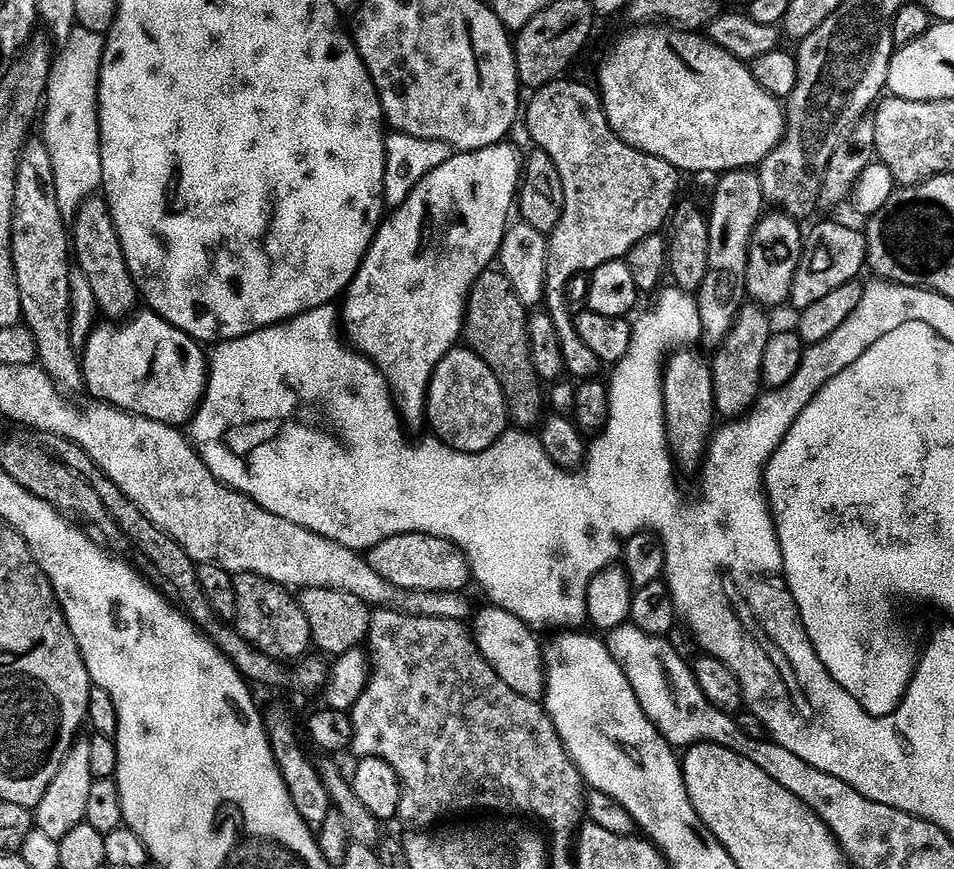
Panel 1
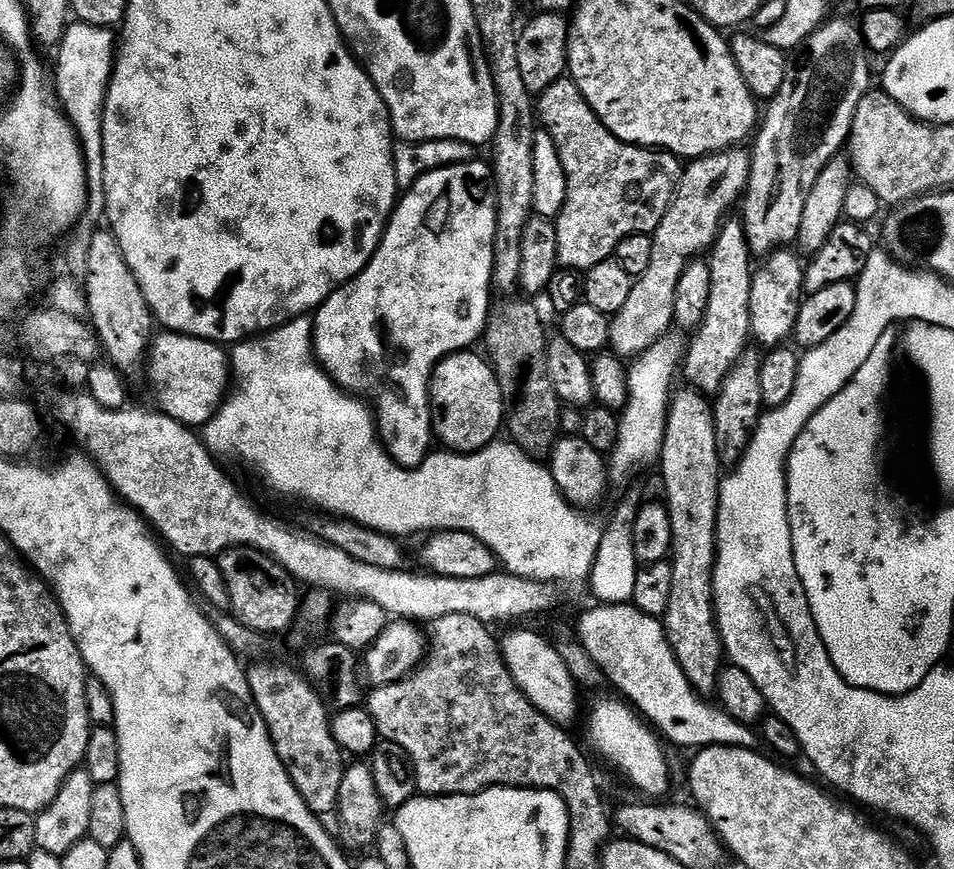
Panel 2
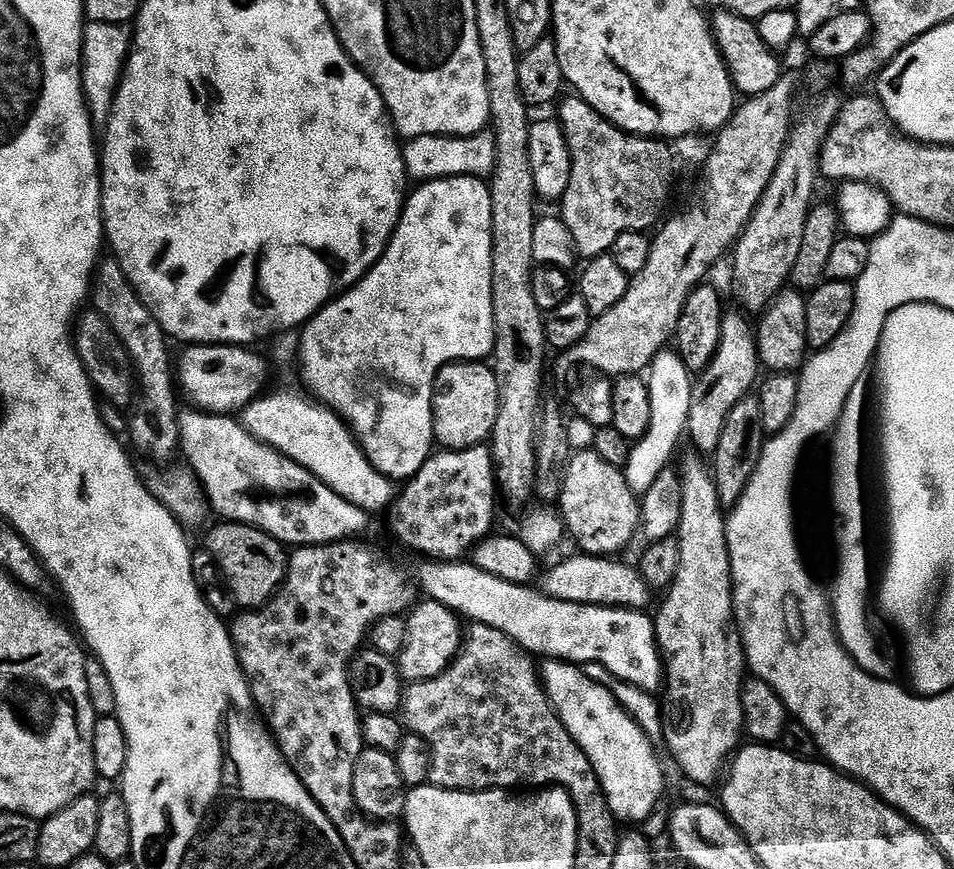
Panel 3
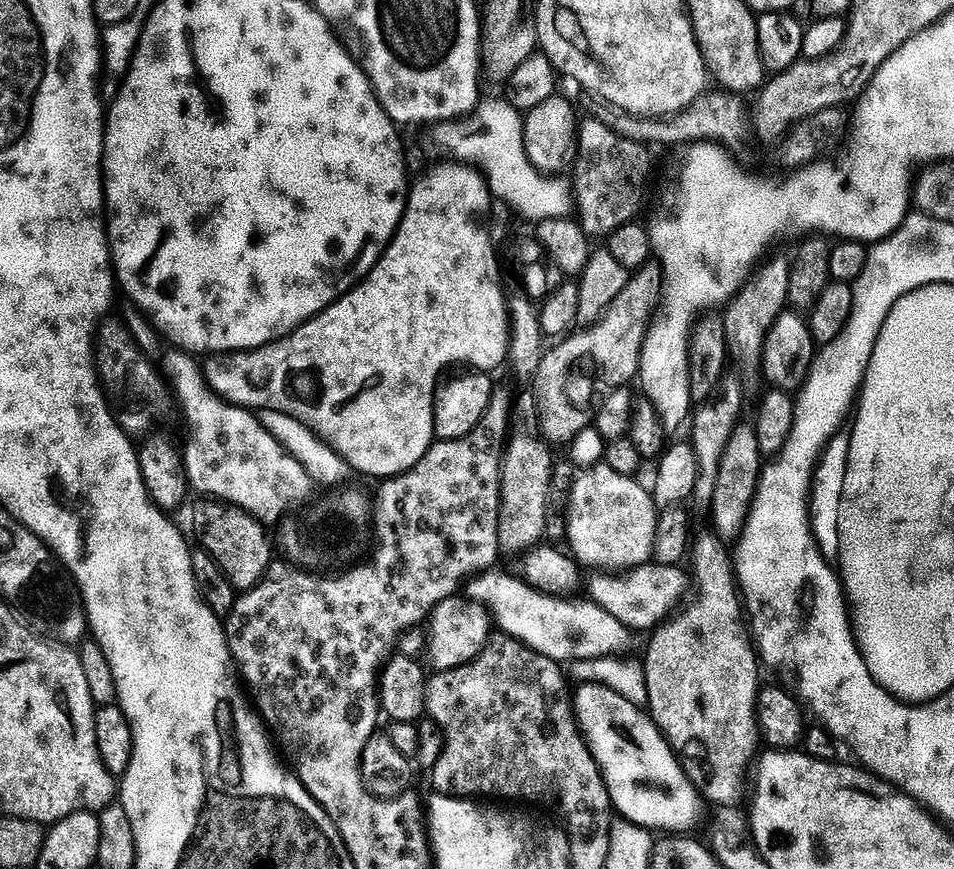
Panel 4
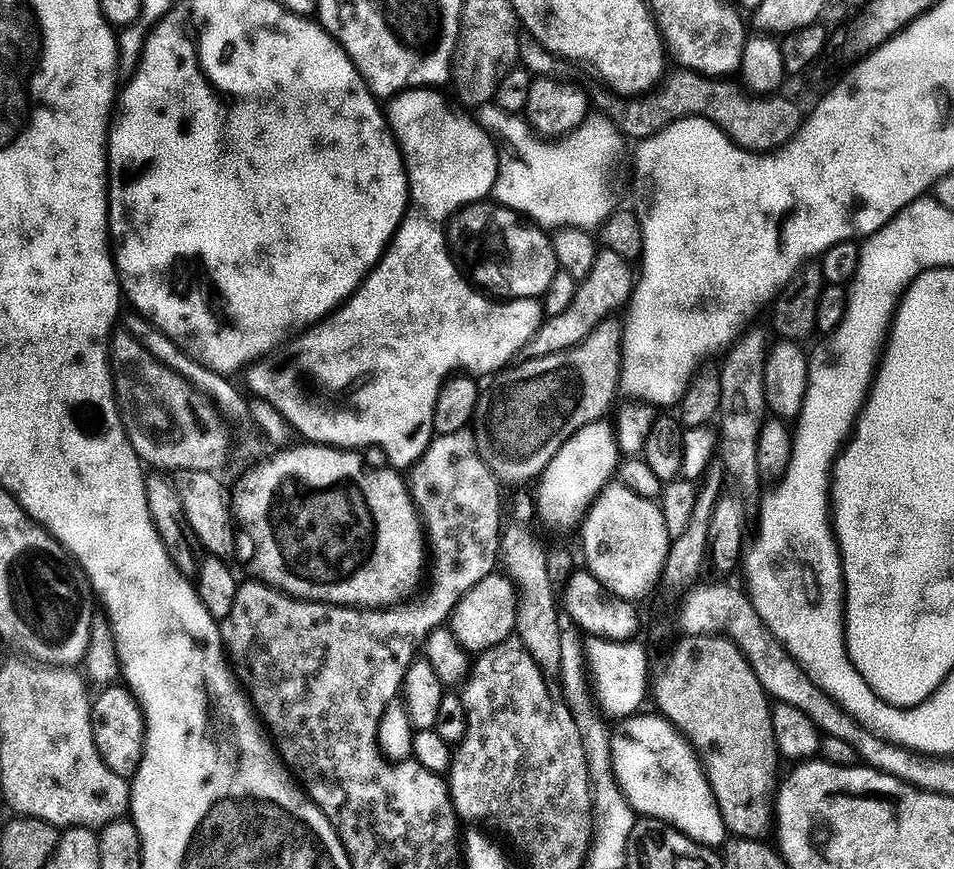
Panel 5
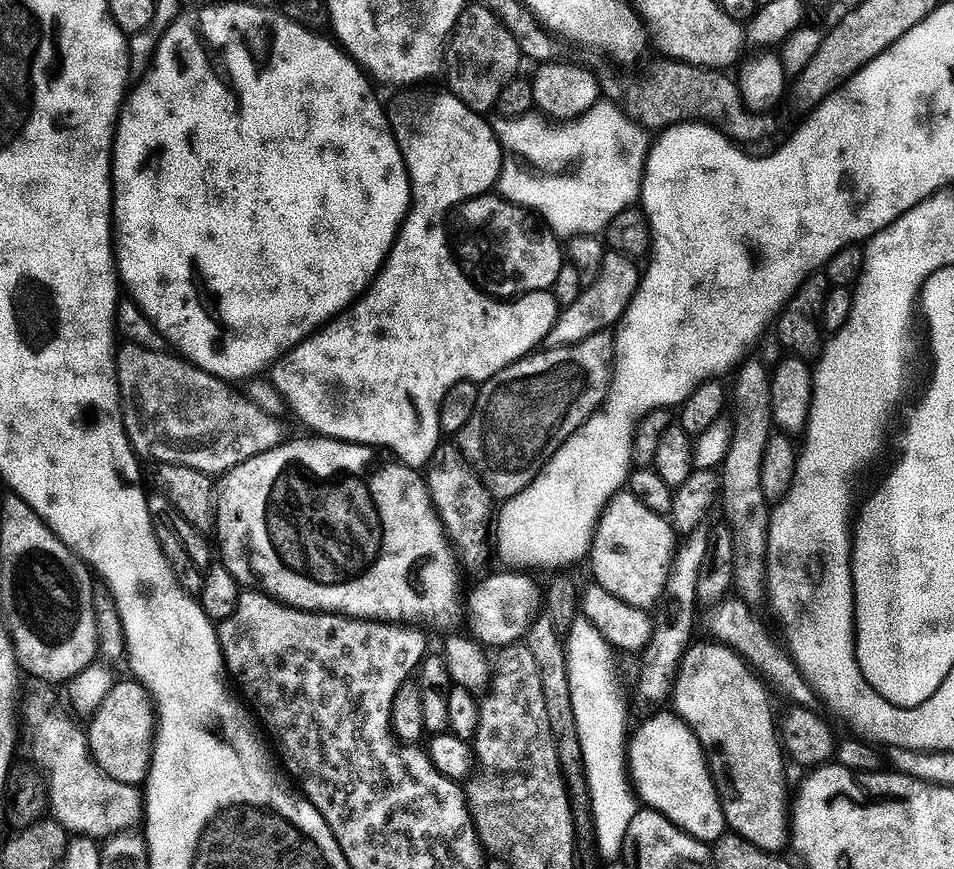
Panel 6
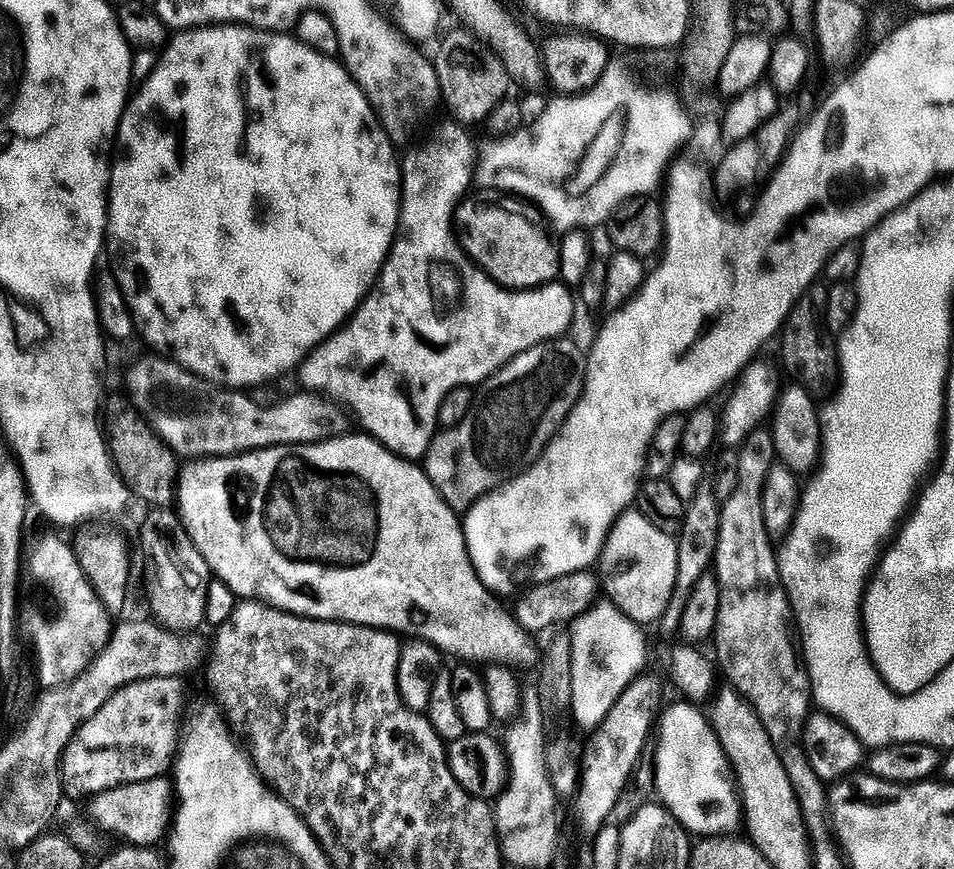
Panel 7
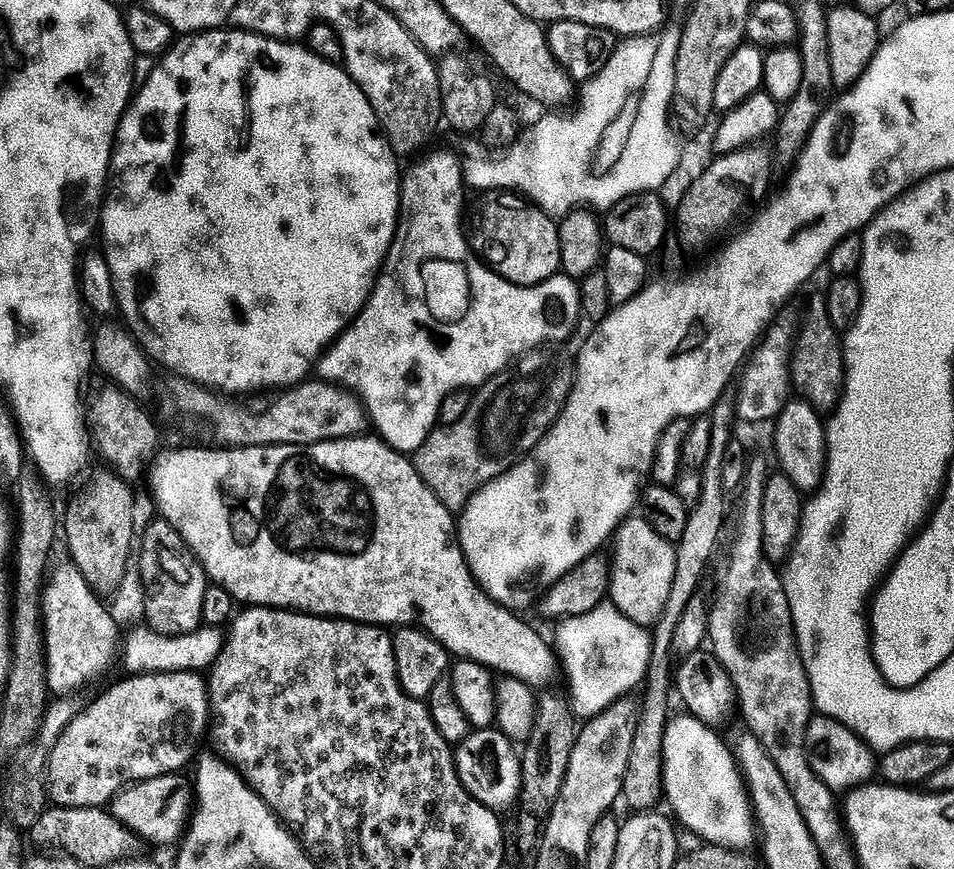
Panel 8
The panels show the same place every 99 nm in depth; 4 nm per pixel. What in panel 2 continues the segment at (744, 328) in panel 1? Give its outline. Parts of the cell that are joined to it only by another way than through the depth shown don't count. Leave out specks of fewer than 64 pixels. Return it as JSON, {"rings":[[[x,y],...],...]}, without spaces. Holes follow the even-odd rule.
{"rings":[[[748,350],[744,353],[740,361],[730,370],[729,376],[714,400],[712,417],[716,427],[720,462],[724,466],[735,466],[740,463],[745,450],[748,449],[748,443],[752,441],[752,435],[756,433],[756,425],[759,424],[761,415],[765,411],[760,377],[762,356],[759,351],[756,352]]]}

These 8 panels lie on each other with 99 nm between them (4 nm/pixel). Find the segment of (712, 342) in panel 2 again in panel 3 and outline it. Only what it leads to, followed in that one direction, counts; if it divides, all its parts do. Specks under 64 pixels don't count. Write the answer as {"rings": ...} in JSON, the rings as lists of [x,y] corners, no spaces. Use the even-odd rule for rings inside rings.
{"rings":[[[727,311],[721,322],[721,339],[713,360],[697,375],[689,389],[686,403],[686,425],[688,440],[694,444],[697,453],[710,456],[716,452],[722,428],[734,405],[744,400],[757,385],[759,356],[756,350],[754,330],[743,313]]]}

